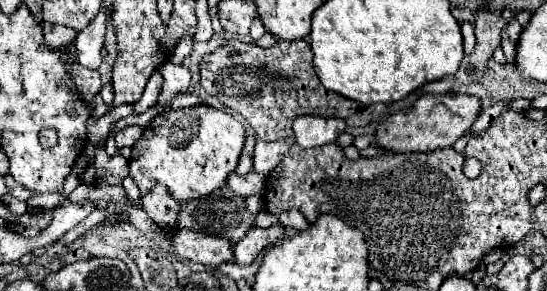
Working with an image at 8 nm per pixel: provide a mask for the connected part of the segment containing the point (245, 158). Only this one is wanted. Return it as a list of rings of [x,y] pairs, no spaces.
[[[248,134],[246,144],[244,144],[244,150],[242,150],[242,154],[240,154],[240,162],[238,162],[238,166],[236,166],[236,174],[246,176],[246,174],[252,170],[252,156],[254,156],[254,136]]]

